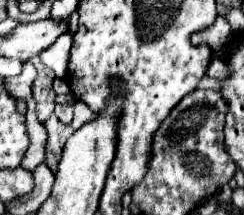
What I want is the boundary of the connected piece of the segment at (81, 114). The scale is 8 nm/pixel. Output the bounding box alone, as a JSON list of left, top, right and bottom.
[72,102,94,130]

